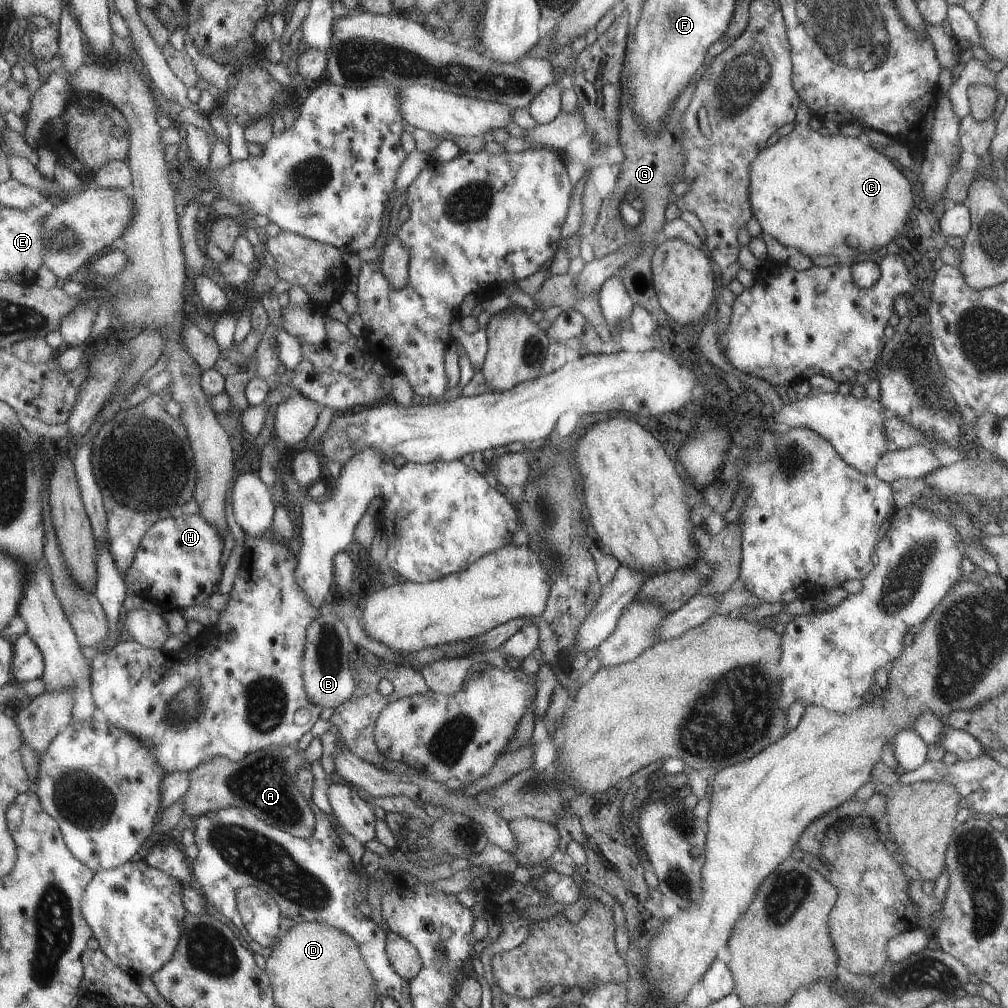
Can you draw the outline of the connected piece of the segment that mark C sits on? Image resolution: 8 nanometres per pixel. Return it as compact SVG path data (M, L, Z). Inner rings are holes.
M802 100L799 102L799 106L801 106L801 110L797 110L797 122L795 122L793 130L789 134L780 137L775 144L771 144L769 147L765 146L765 149L761 150L760 154L757 154L756 159L751 163L748 201L751 204L751 208L753 208L753 212L755 212L755 218L761 227L761 231L775 239L783 247L791 247L809 258L813 255L836 256L840 261L844 261L850 257L857 257L861 253L885 247L885 244L891 238L895 238L905 228L905 224L909 220L909 212L911 212L911 206L913 206L913 194L909 190L909 182L889 162L889 158L879 154L879 152L875 152L873 148L861 144L857 138L845 137L841 136L841 134L821 136L819 132L815 131L813 116Z

